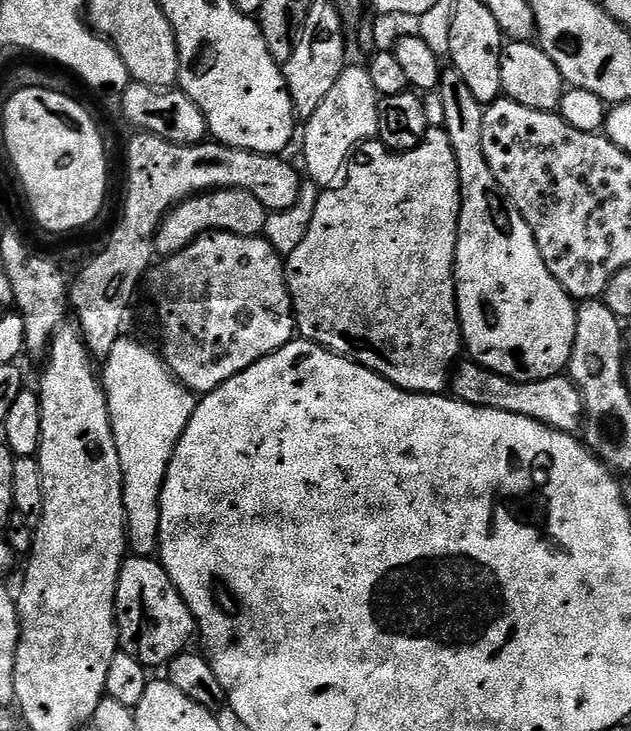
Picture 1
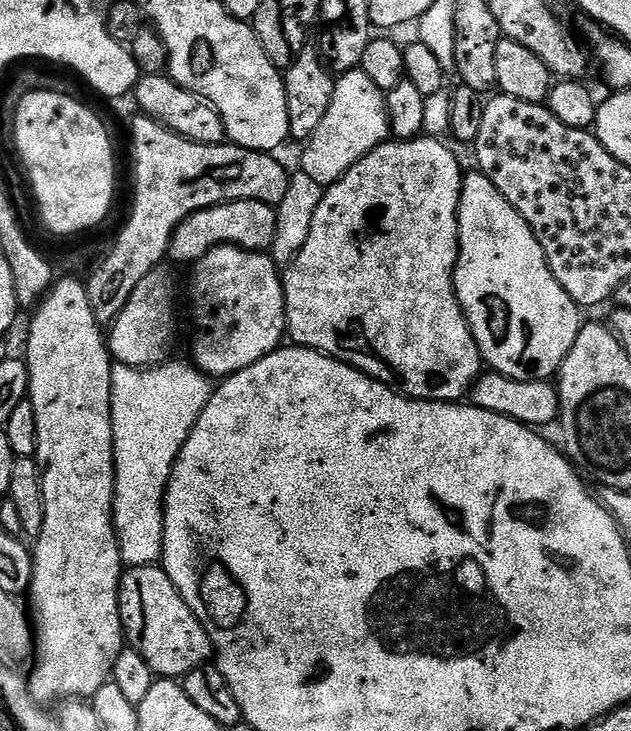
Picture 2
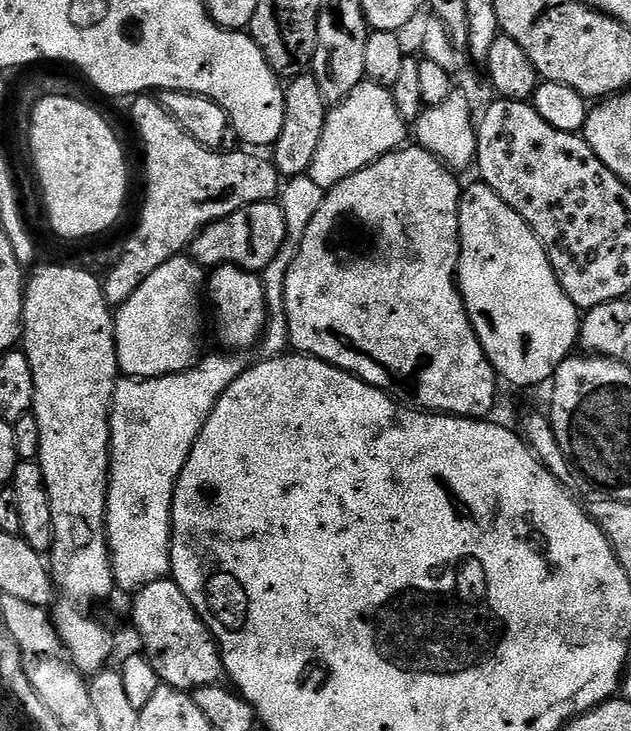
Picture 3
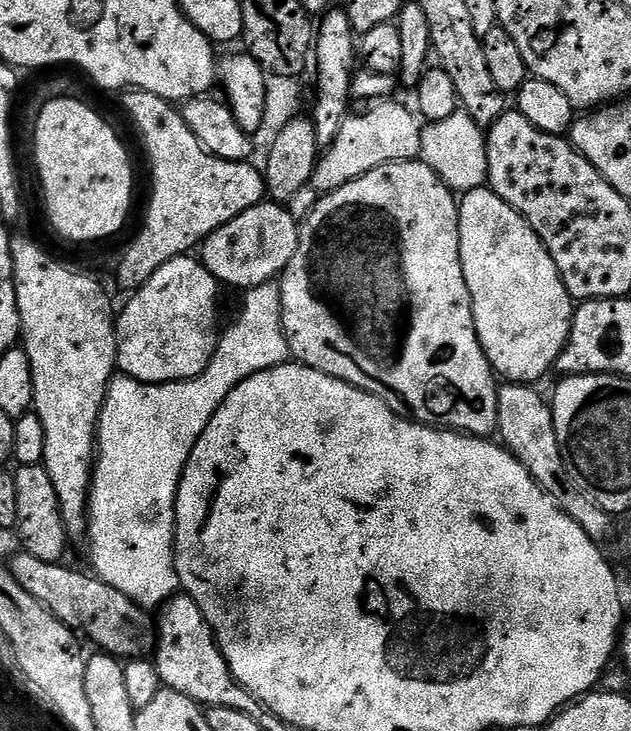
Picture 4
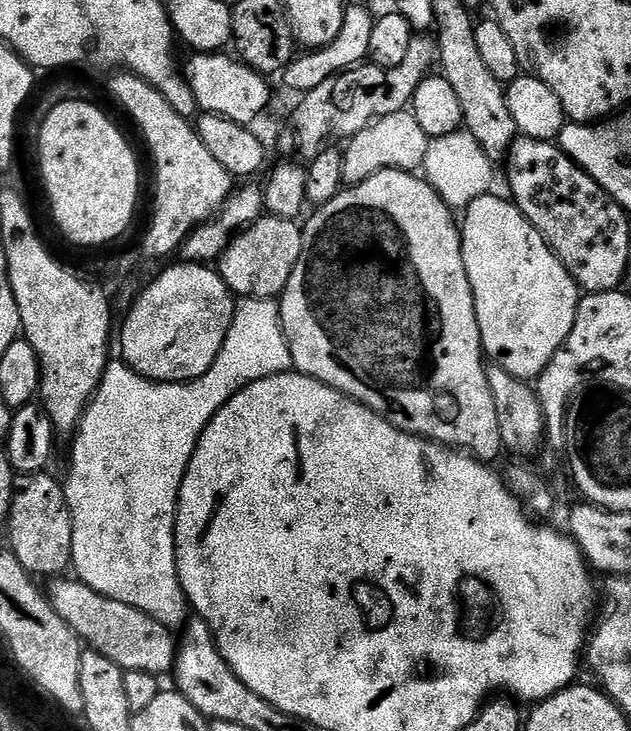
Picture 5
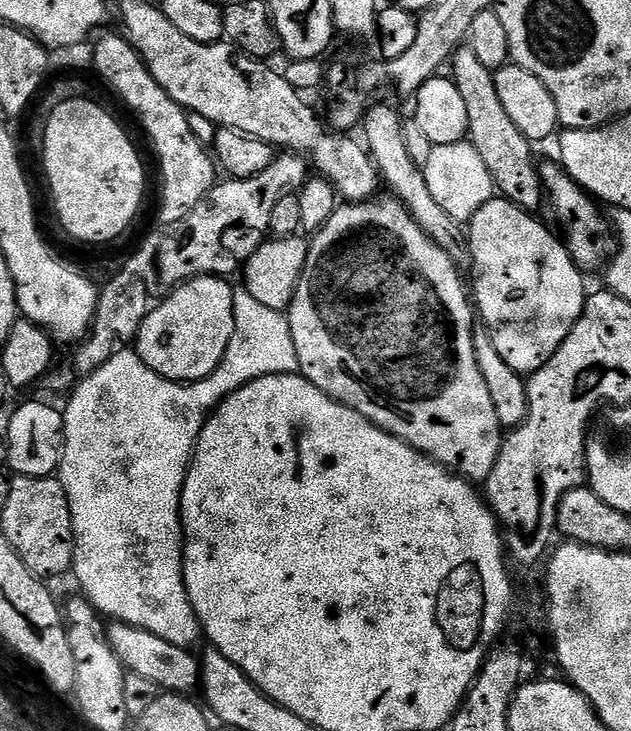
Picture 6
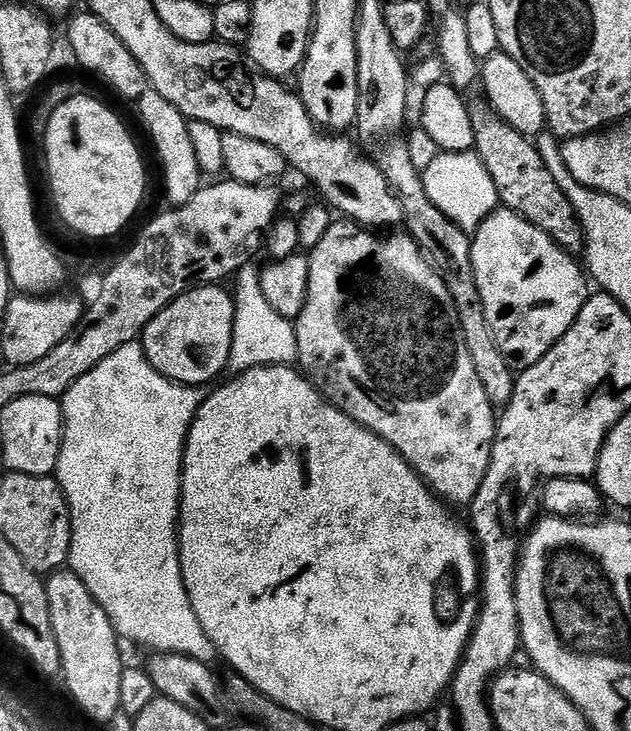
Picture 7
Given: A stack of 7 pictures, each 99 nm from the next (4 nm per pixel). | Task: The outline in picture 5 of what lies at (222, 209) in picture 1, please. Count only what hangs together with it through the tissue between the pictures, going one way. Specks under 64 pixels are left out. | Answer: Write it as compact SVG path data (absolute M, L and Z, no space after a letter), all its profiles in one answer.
M261 215L244 231L236 233L228 243L228 249L218 261L220 277L237 297L253 300L279 297L286 282L290 282L290 274L294 274L294 266L298 266L303 237L301 225L296 220Z

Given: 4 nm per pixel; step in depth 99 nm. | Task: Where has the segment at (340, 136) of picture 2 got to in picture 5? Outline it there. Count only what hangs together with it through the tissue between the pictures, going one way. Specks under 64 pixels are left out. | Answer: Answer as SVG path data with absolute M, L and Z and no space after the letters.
M411 111L386 114L373 120L365 128L347 141L343 149L344 154L344 184L351 186L360 184L366 178L370 178L374 174L378 174L387 168L400 168L403 172L416 172L423 169L426 162L426 150L428 149L429 137L426 130L422 130L422 126L418 126L418 118L412 116Z

